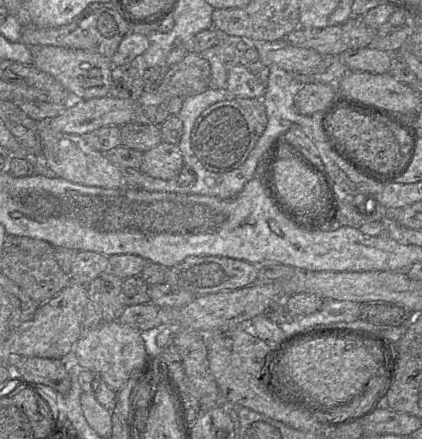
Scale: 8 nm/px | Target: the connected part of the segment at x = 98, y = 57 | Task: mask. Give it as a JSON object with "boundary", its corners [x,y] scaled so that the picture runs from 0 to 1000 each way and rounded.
{"boundary":[[[85,105],[73,109],[76,148],[109,164],[154,198],[173,226],[209,228],[258,216],[265,144],[239,123],[187,112],[135,105]]]}

